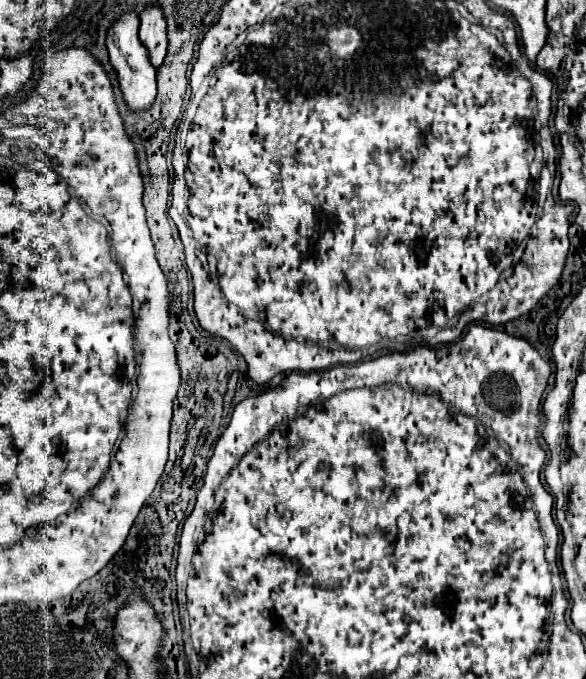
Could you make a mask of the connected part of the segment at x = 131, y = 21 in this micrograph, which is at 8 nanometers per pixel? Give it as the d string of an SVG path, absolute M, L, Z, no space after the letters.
M135 11L123 13L107 31L107 49L111 63L119 75L119 85L123 91L123 97L133 111L145 111L151 107L155 95L157 95L157 83L155 83L155 67L149 61L149 53L145 45L139 39L139 15Z

